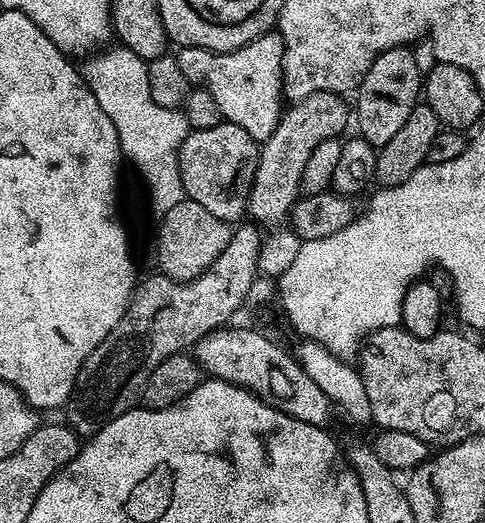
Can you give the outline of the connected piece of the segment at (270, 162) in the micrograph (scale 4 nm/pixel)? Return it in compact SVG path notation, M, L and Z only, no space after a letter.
M312 93L303 98L302 101L292 102L282 112L281 121L277 124L277 129L265 140L260 146L257 154L257 170L253 176L252 192L265 193L269 189L269 169L281 169L281 177L285 181L300 182L303 175L303 167L307 163L307 158L310 157L311 151L315 151L315 147L319 147L319 143L323 143L323 139L328 137L337 137L345 129L345 124L350 124L351 109L345 106L346 98L339 93Z

